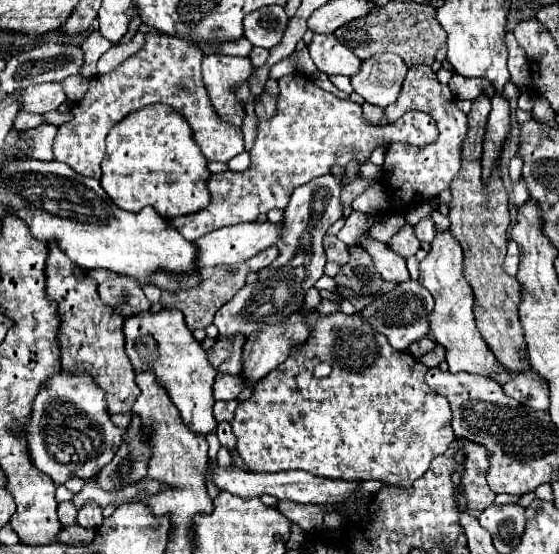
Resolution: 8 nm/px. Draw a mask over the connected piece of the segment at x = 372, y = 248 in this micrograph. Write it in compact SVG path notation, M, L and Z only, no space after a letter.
M362 234L358 238L358 242L364 244L364 250L372 256L374 266L382 274L384 280L396 282L396 284L402 284L402 282L410 280L410 274L408 274L408 268L406 268L406 260L398 258L394 252L388 252L388 248L386 248L384 242L368 240L366 234Z

